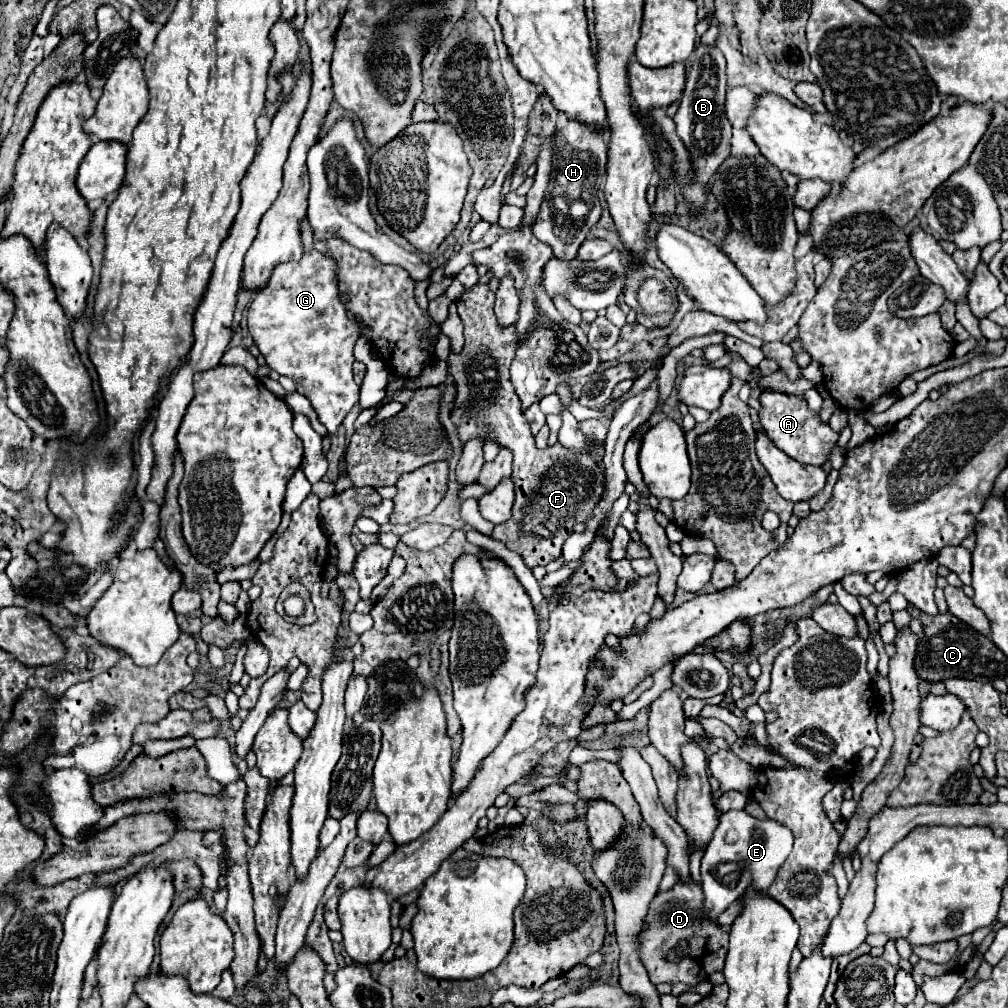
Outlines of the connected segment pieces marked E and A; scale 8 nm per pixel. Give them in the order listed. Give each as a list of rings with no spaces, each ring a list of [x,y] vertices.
[[[730,810],[726,814],[720,814],[720,824],[714,832],[712,842],[708,844],[708,850],[704,852],[700,868],[704,890],[702,920],[716,922],[724,908],[736,902],[750,884],[754,884],[758,890],[768,890],[776,878],[780,864],[792,852],[792,842],[792,832],[776,820],[758,820],[746,810]]]
[[[762,392],[760,402],[762,402],[762,410],[760,410],[762,428],[782,452],[786,452],[790,458],[802,464],[822,466],[826,462],[826,456],[830,454],[832,446],[838,440],[838,432],[834,432],[828,424],[820,422],[818,414],[808,410],[806,400],[782,392]]]

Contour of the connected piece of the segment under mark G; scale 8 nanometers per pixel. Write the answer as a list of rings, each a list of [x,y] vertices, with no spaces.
[[[304,252],[302,260],[298,262],[286,262],[274,268],[270,282],[258,292],[254,302],[248,310],[248,330],[260,348],[262,356],[266,358],[266,364],[270,370],[276,370],[278,374],[284,374],[294,380],[296,392],[306,396],[312,402],[312,408],[316,410],[320,422],[326,426],[330,434],[338,432],[338,426],[346,418],[346,414],[352,410],[354,404],[358,404],[360,388],[352,378],[352,364],[354,364],[354,342],[360,336],[360,328],[356,328],[356,320],[348,318],[346,308],[342,306],[338,298],[338,280],[336,280],[336,262],[318,252]]]

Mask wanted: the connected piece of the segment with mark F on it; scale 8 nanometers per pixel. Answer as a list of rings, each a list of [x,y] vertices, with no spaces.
[[[474,286],[456,304],[458,304],[458,316],[464,324],[464,348],[462,352],[450,352],[448,356],[448,374],[456,382],[456,402],[454,402],[450,418],[458,426],[458,438],[462,444],[472,438],[478,438],[484,442],[494,440],[500,448],[508,448],[512,452],[514,456],[512,482],[514,482],[514,492],[516,492],[514,514],[508,522],[494,528],[492,538],[516,550],[524,558],[528,568],[546,566],[548,562],[560,556],[560,548],[564,540],[574,532],[574,524],[586,522],[588,516],[592,516],[592,508],[596,508],[596,500],[600,500],[600,492],[604,492],[600,466],[594,462],[590,454],[576,456],[558,442],[544,450],[536,448],[532,430],[528,428],[528,420],[524,420],[524,412],[520,410],[520,398],[516,396],[516,390],[512,388],[510,372],[508,372],[516,356],[516,328],[514,326],[500,328],[496,324],[494,294],[488,290],[488,286]]]

